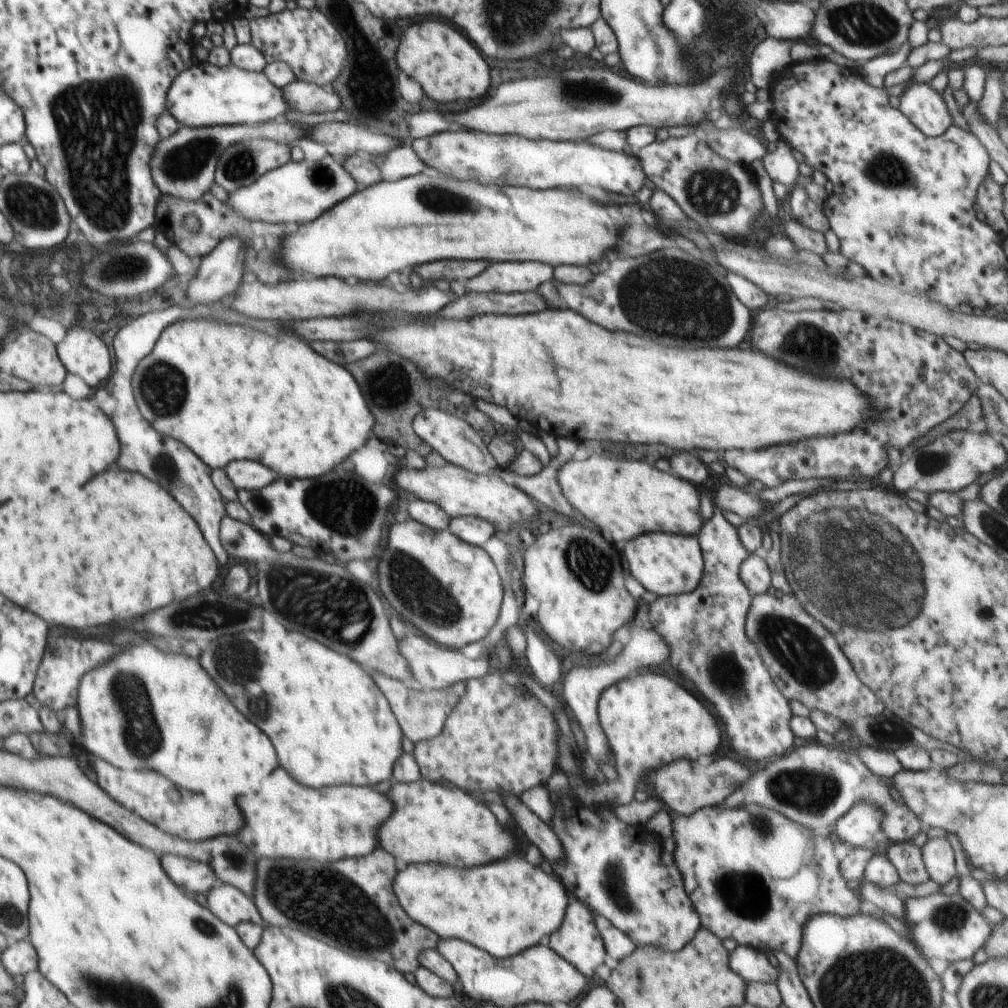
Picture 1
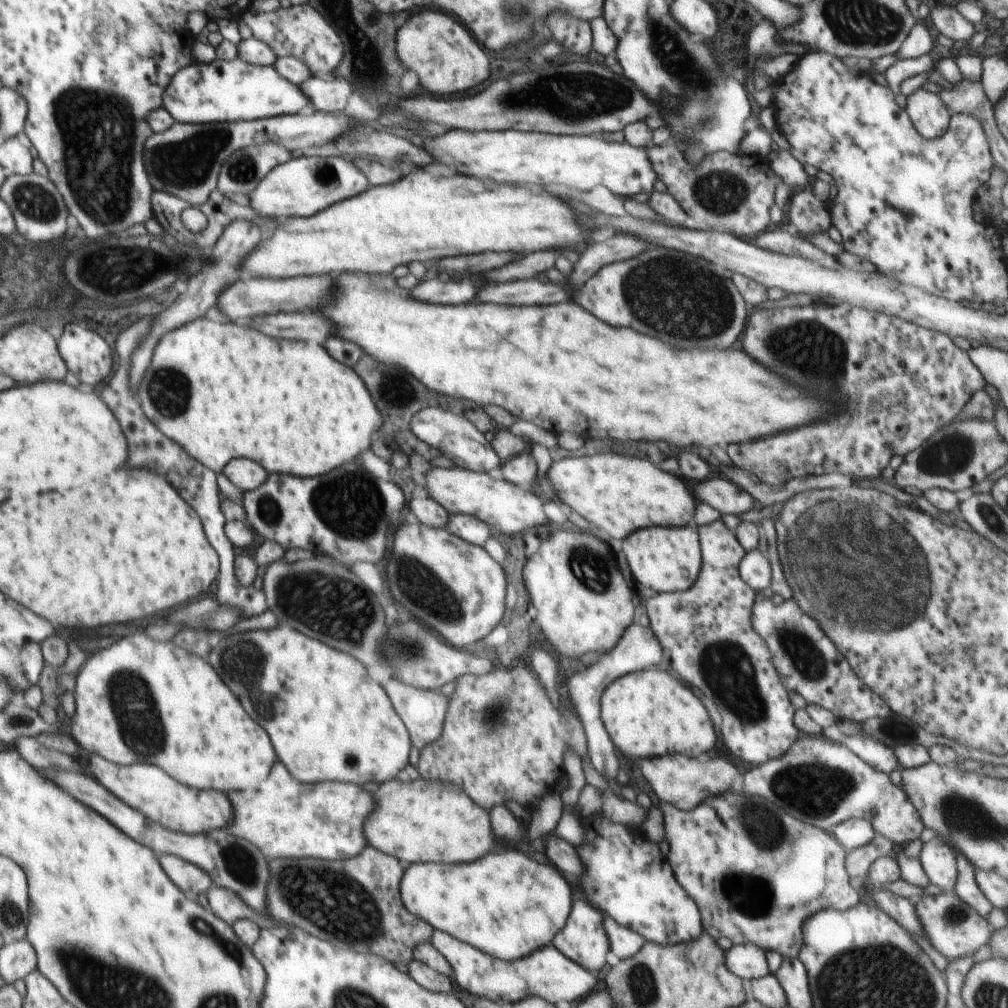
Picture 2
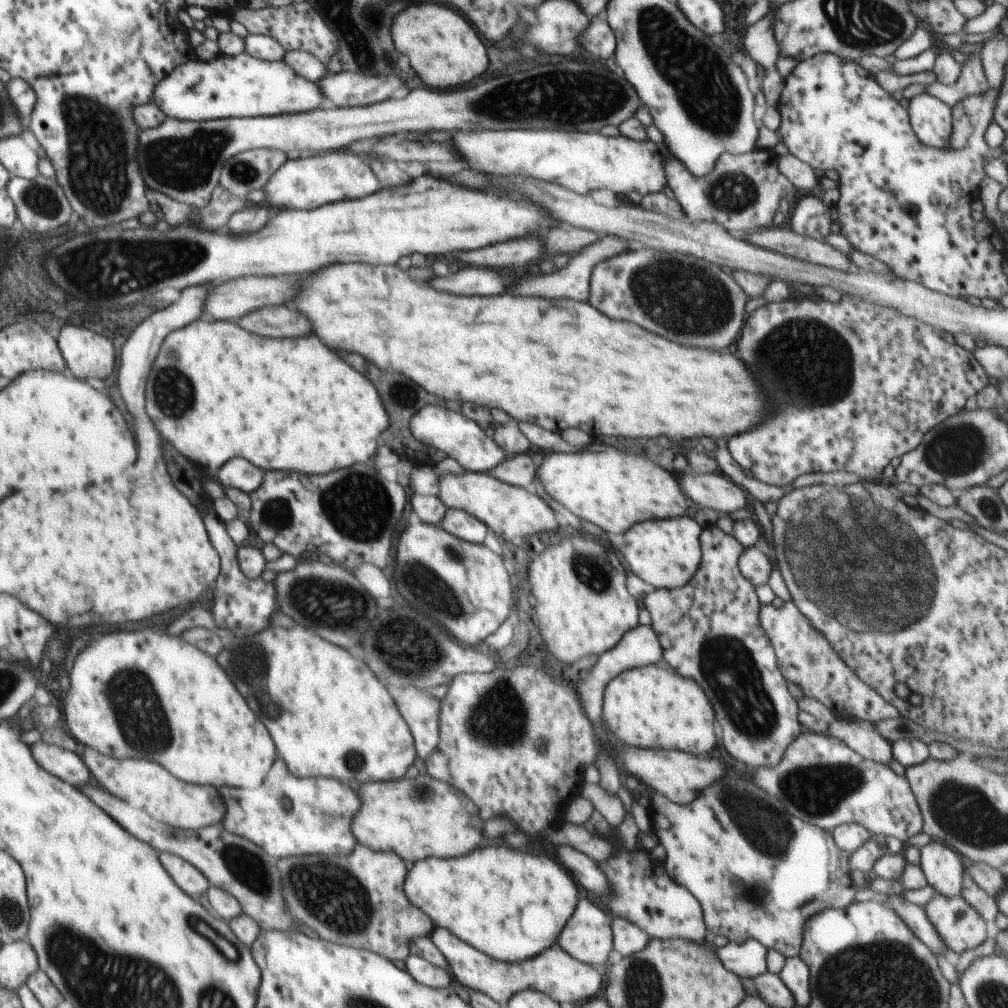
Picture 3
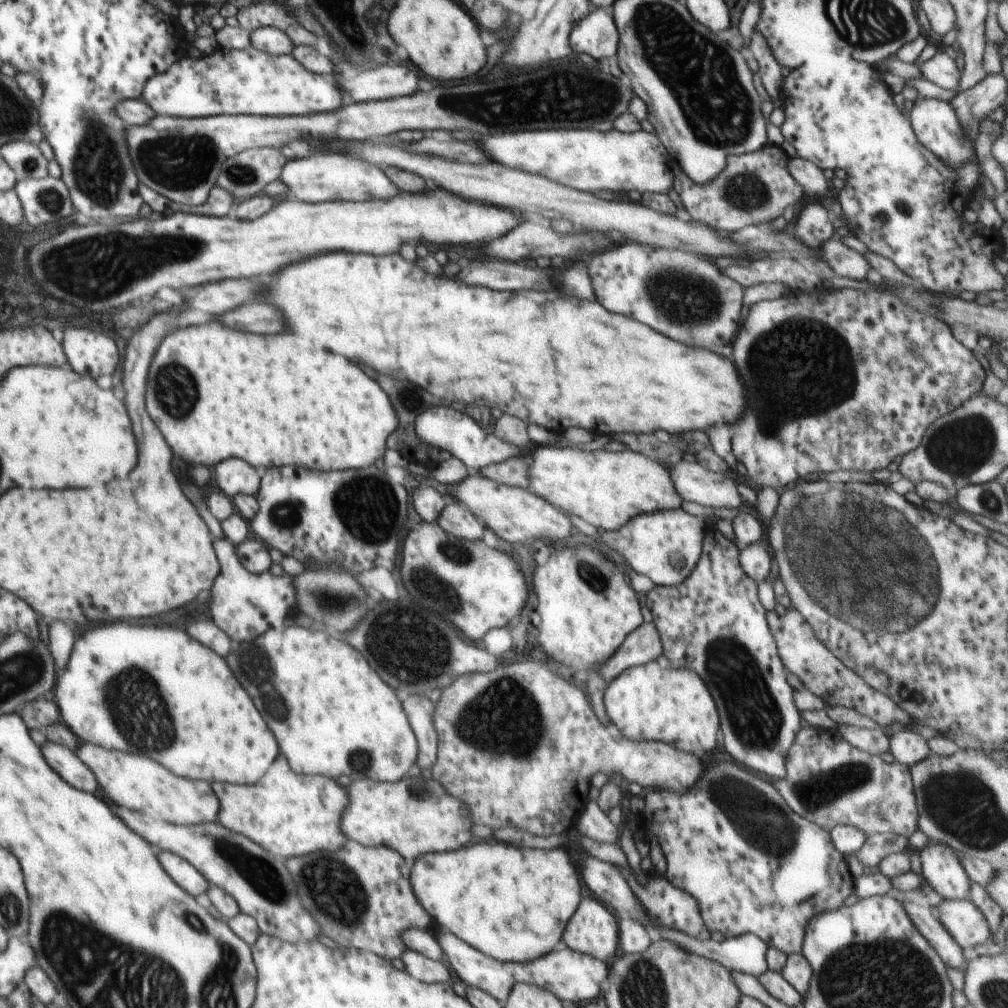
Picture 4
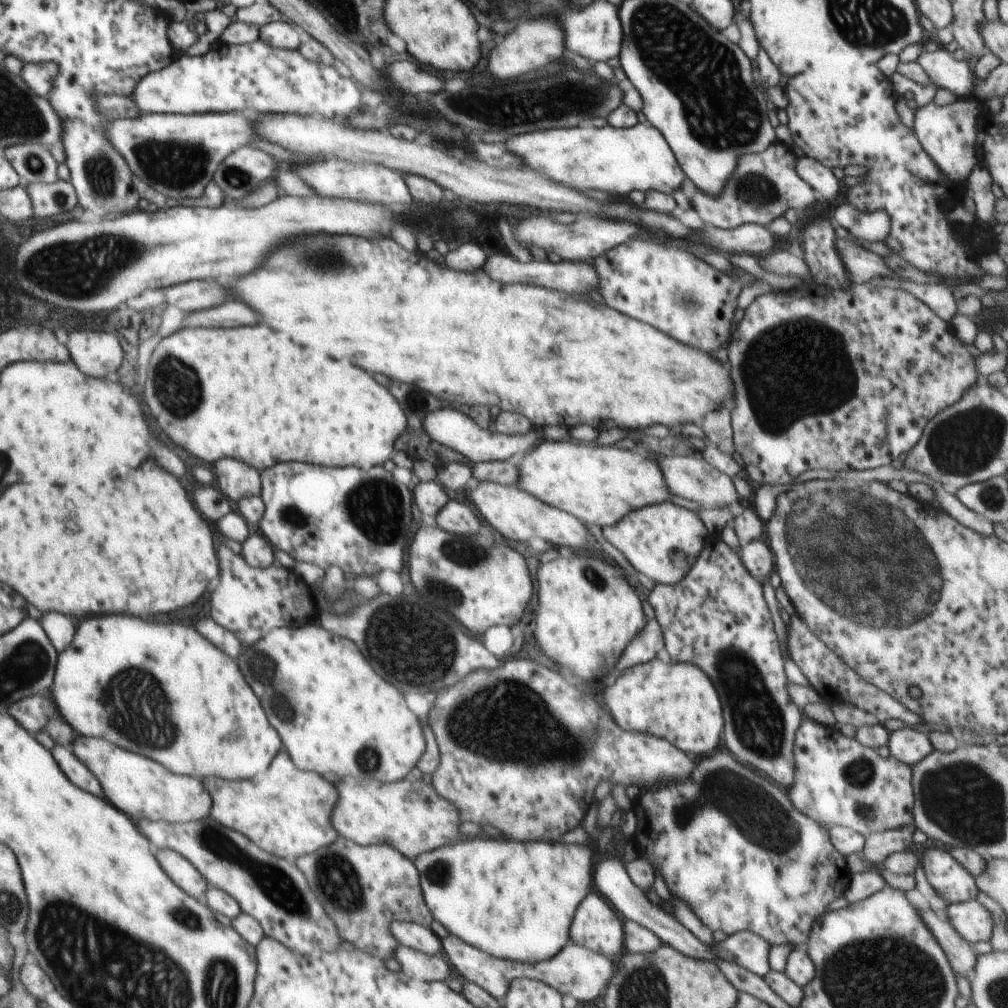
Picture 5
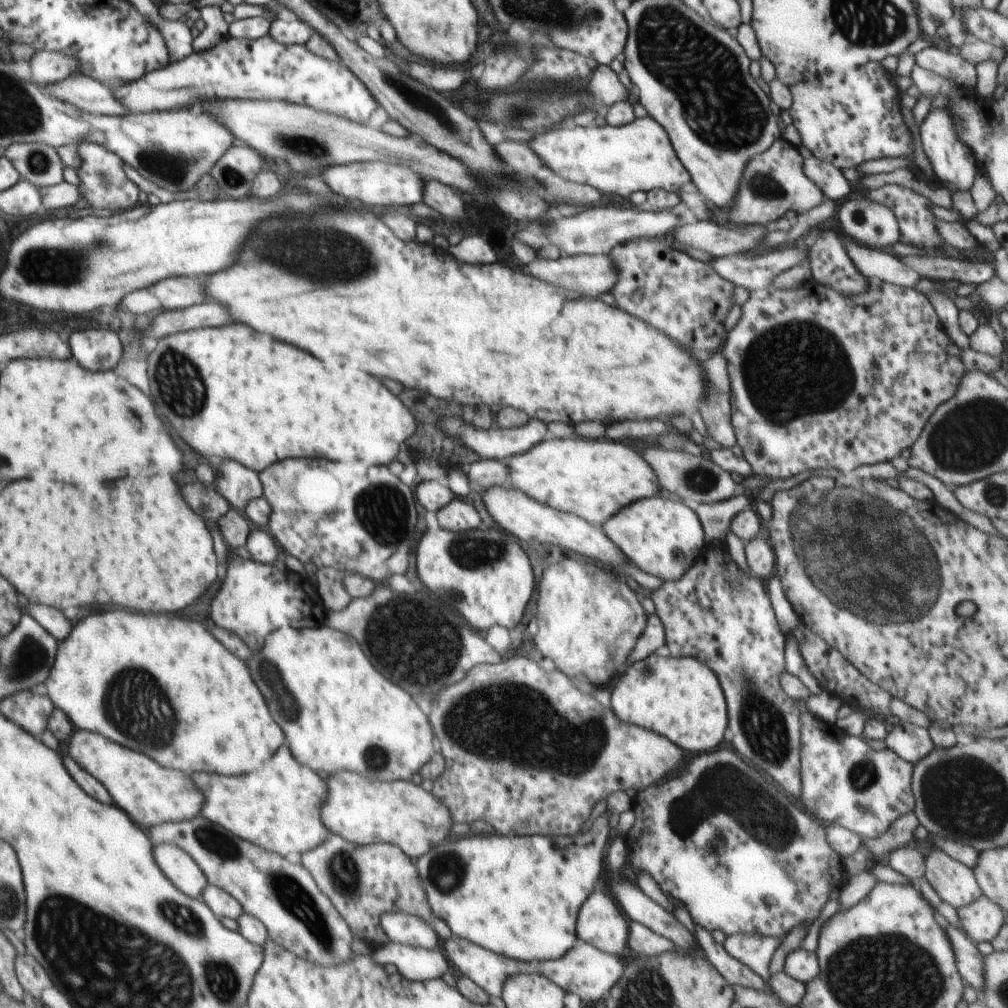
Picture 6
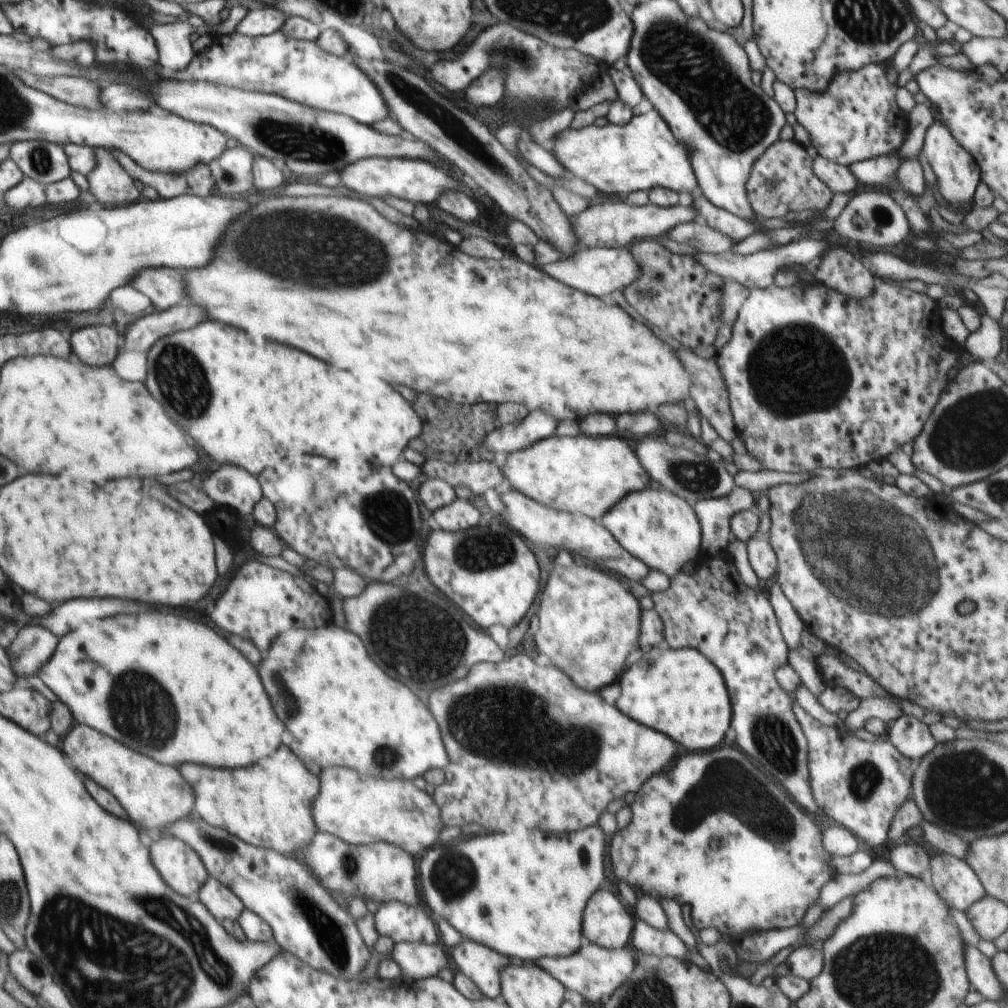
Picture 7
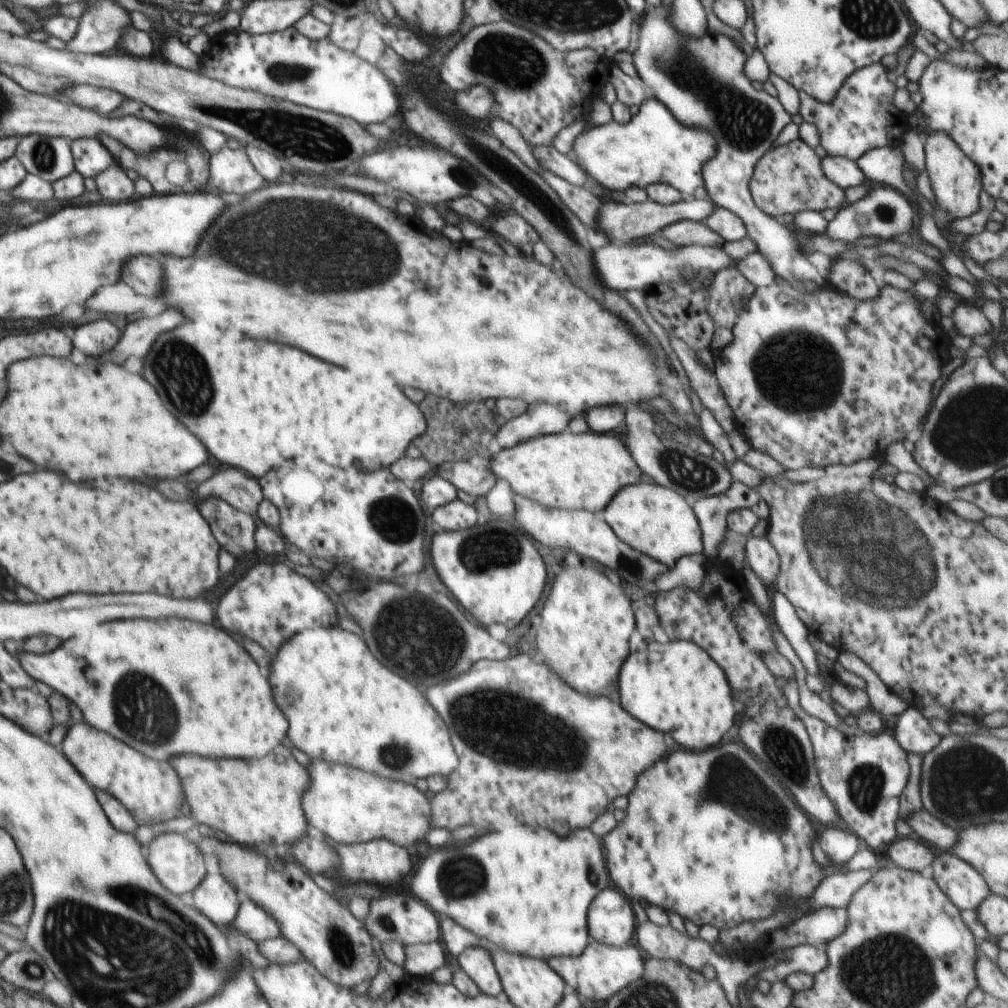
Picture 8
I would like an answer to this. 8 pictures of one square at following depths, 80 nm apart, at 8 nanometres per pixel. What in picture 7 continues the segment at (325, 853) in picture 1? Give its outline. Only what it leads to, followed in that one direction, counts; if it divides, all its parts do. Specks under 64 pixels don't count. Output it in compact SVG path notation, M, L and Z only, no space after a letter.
M280 746L272 758L264 758L256 766L242 769L215 769L185 763L179 771L195 792L194 815L212 826L227 830L240 840L257 847L275 850L281 855L301 860L302 852L316 833L312 807L319 793L319 778L286 746Z

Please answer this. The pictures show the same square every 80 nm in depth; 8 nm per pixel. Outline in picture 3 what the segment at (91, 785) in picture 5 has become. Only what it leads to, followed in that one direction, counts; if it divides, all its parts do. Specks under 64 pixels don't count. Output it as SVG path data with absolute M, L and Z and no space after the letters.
M44 740L37 741L29 747L38 766L48 770L50 774L58 776L60 780L64 780L72 786L88 783L91 772L75 752L56 745L49 745Z

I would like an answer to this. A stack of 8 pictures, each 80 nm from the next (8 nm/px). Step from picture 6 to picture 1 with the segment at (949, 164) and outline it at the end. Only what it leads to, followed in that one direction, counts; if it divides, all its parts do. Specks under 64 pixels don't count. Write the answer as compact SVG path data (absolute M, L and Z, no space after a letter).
M912 81L899 97L897 109L926 136L940 137L953 124L946 102L930 82Z

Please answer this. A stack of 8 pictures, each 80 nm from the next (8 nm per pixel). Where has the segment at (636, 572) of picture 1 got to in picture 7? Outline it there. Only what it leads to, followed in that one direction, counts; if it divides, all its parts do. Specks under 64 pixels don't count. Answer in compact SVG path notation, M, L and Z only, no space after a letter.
M648 487L627 494L601 521L624 550L644 562L650 570L661 572L671 579L682 572L687 563L702 557L701 526L694 508L664 488L653 490Z

